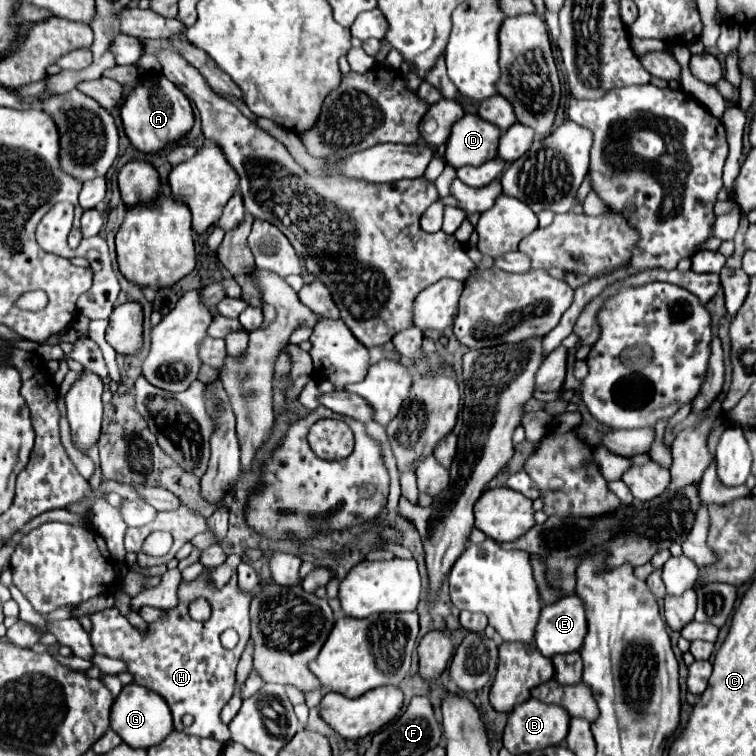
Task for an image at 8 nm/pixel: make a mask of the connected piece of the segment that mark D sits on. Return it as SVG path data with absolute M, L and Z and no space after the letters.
M466 113L452 127L444 159L454 169L464 165L478 167L498 155L500 135L502 131L496 125L484 121L476 113Z

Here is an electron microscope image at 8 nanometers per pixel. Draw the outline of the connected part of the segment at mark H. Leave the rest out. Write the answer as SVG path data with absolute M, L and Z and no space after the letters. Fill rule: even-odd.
M200 575L190 583L180 583L178 597L180 597L178 607L166 611L164 621L150 623L148 635L142 635L138 629L134 629L116 607L90 613L88 615L92 621L90 641L96 653L126 661L128 671L134 675L134 681L138 685L144 685L166 699L174 717L174 729L184 731L188 735L210 737L226 743L230 739L230 731L228 725L222 723L220 711L232 697L236 683L236 665L250 639L248 605L252 593L240 593L236 577L224 589L216 591L206 583L204 575ZM198 597L204 597L212 607L210 619L202 623L194 621L188 615L188 605ZM228 627L236 629L240 635L240 641L232 651L224 649L218 639L220 633ZM184 715L194 717L194 723L190 727L182 723Z

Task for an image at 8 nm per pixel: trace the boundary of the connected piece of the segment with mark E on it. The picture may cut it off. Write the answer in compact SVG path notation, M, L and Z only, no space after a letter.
M566 595L556 603L542 607L536 633L534 633L534 641L540 653L544 653L546 657L552 657L556 653L578 651L582 647L584 635L586 635L586 605L578 595Z

